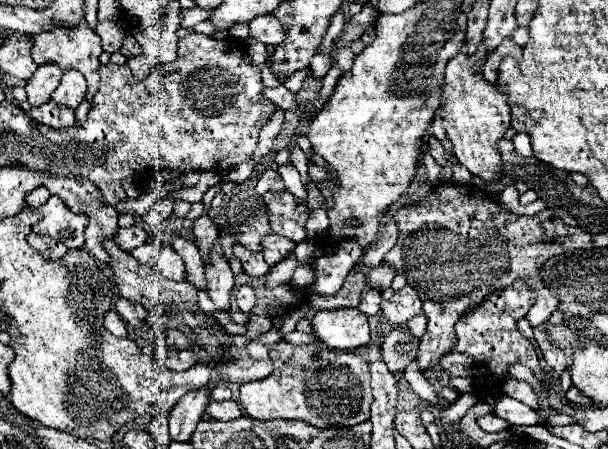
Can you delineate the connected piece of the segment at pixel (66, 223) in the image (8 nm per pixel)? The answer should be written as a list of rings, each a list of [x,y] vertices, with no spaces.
[[[49,196],[49,200],[35,210],[41,216],[41,220],[33,226],[35,234],[61,240],[67,248],[83,248],[83,228],[87,226],[87,216],[73,214],[57,196]]]

